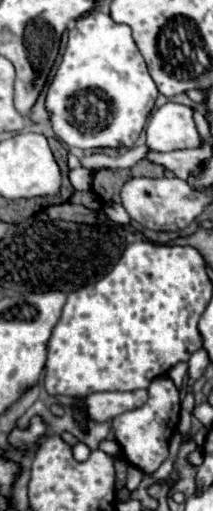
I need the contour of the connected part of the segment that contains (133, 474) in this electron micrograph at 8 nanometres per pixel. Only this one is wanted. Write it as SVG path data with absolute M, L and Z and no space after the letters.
M128 465L128 483L126 483L128 491L134 491L134 489L138 487L138 483L142 481L142 477L144 477L144 473L142 473L138 467Z

